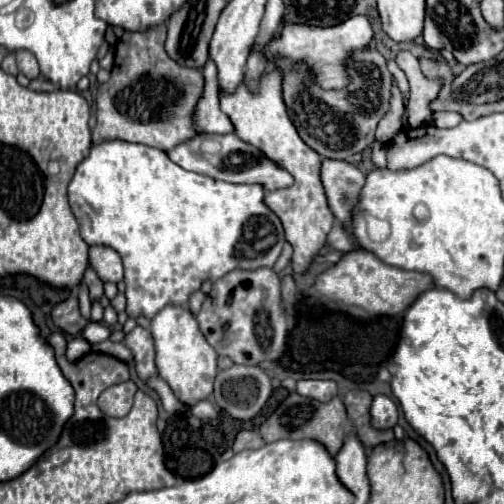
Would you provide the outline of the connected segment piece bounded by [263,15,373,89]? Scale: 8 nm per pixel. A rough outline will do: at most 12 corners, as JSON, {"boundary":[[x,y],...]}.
{"boundary":[[365,15],[321,27],[285,23],[265,61],[309,65],[323,89],[349,85],[349,53],[369,49]]}

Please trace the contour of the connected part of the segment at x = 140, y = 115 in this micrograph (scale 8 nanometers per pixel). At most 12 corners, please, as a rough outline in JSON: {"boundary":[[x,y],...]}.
{"boundary":[[167,27],[125,31],[97,89],[93,143],[169,151],[195,137],[201,69]]}

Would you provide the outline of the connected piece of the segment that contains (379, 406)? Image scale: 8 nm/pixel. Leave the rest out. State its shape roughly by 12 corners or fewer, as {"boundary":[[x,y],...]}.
{"boundary":[[377,395],[371,403],[375,429],[397,425],[397,405]]}

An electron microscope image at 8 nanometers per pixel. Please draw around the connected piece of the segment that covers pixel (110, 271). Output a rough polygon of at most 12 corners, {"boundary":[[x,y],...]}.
{"boundary":[[91,247],[89,265],[107,281],[123,279],[121,257],[111,247]]}

